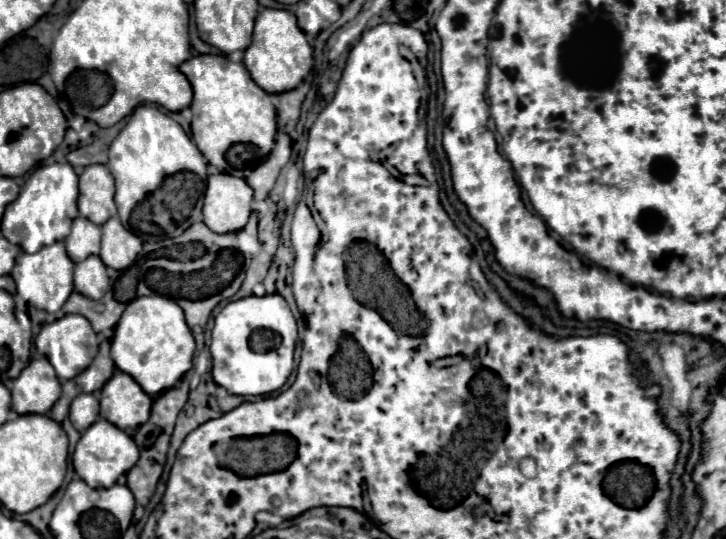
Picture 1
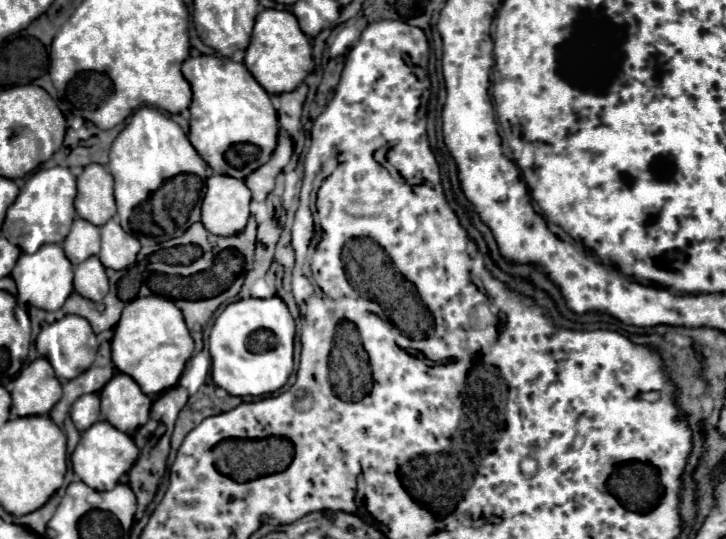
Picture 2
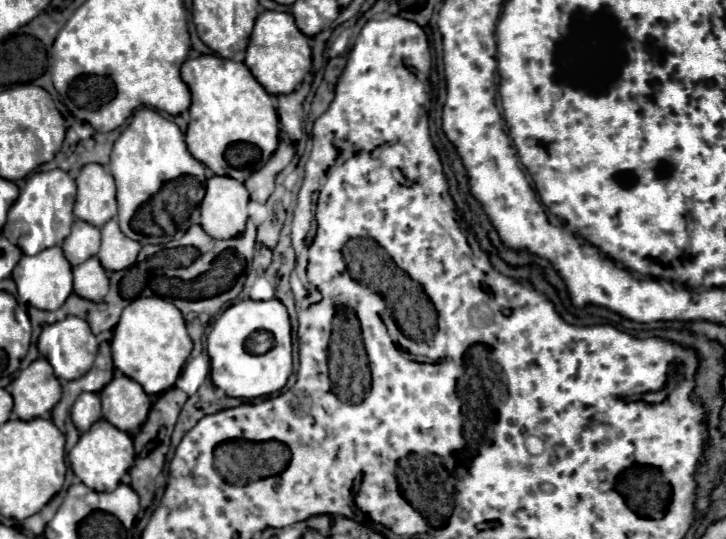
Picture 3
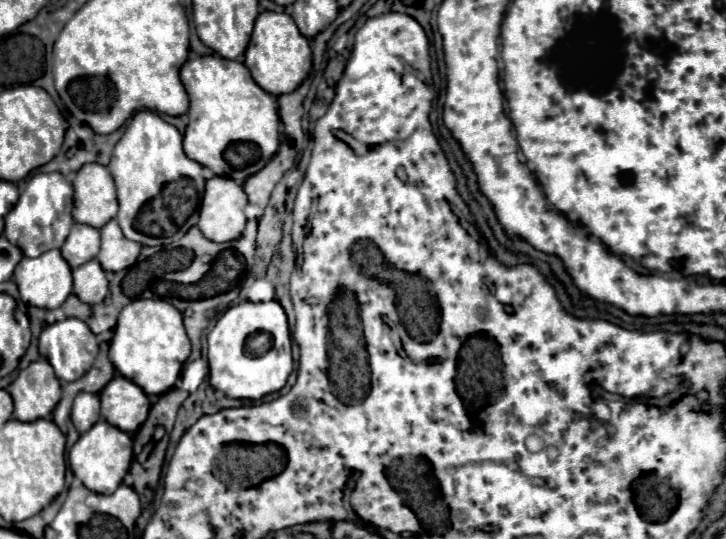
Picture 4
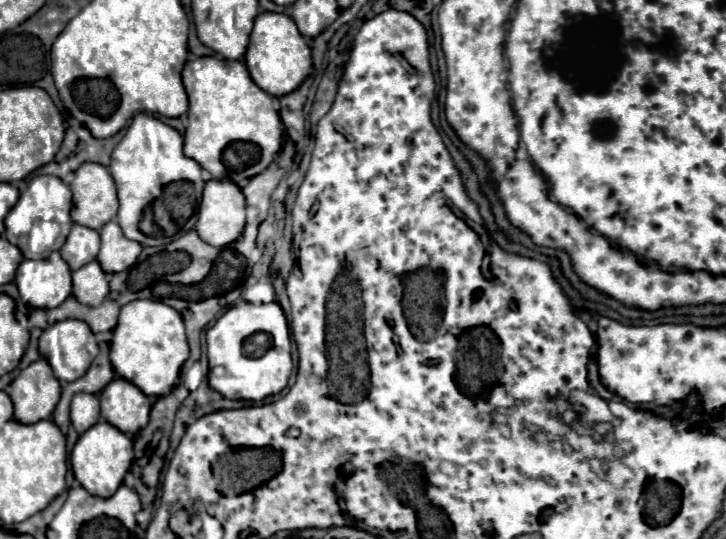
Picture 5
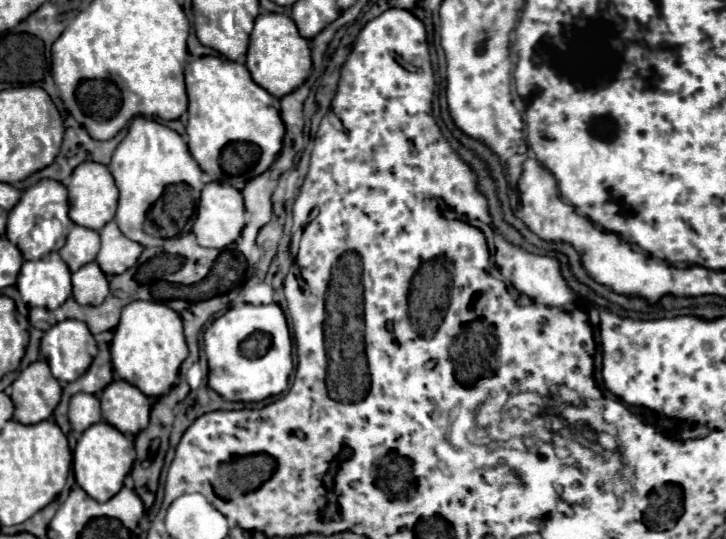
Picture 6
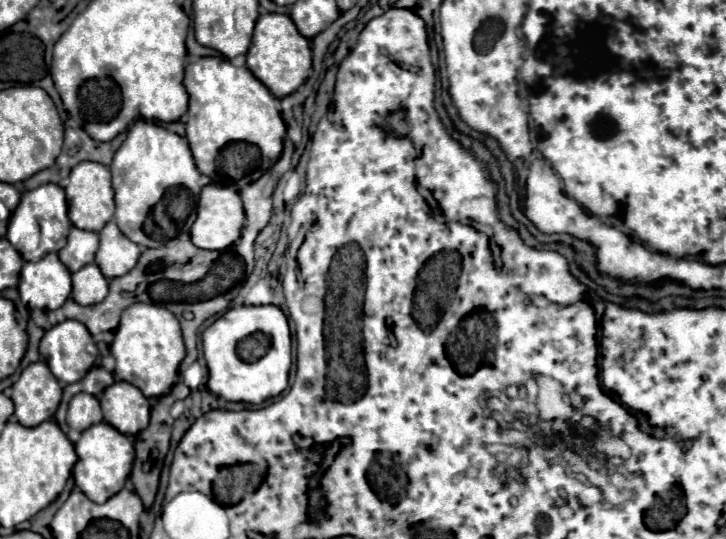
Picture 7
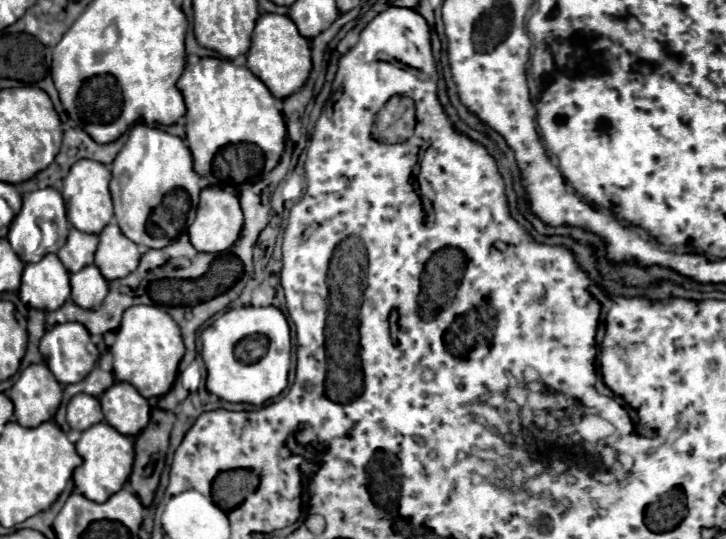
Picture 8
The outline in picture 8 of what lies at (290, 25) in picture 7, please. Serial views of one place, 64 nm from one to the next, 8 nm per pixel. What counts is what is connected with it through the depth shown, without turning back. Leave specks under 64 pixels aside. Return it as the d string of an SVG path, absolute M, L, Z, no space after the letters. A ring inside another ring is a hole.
M262 14L252 34L252 46L248 52L248 68L252 70L254 76L258 76L266 84L272 96L284 100L306 82L312 70L308 40L300 36L296 24L288 16Z

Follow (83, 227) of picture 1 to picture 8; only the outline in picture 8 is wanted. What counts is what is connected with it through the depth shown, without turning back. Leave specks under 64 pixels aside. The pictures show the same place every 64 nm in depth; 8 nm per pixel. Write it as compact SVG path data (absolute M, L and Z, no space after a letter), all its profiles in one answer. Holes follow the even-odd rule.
M76 228L70 230L66 244L58 250L60 262L68 268L68 272L80 272L84 266L90 266L94 262L94 252L98 246L96 234L86 234Z

